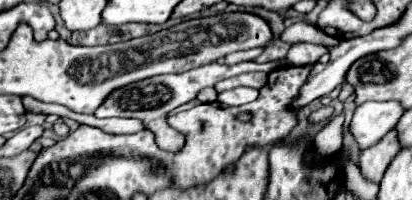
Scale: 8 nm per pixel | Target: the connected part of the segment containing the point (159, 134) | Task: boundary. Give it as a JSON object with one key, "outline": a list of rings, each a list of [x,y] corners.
{"outline":[[[285,58],[283,60],[273,60],[273,62],[265,62],[265,64],[257,64],[257,62],[241,62],[241,64],[233,64],[233,66],[225,66],[225,64],[217,64],[217,62],[211,62],[211,64],[205,64],[205,66],[199,66],[199,68],[191,68],[187,72],[181,72],[181,74],[163,74],[163,76],[153,76],[153,78],[147,78],[147,80],[139,80],[135,84],[127,84],[127,86],[121,86],[121,88],[115,88],[107,98],[105,102],[93,112],[97,118],[111,118],[111,116],[121,116],[121,118],[137,118],[143,122],[145,128],[149,128],[153,134],[155,134],[155,142],[161,150],[167,150],[167,152],[179,152],[183,146],[185,146],[185,136],[181,132],[177,132],[175,128],[171,128],[167,124],[167,114],[171,110],[175,110],[177,106],[181,104],[187,104],[191,100],[195,100],[195,96],[207,88],[207,86],[213,86],[215,82],[223,80],[223,78],[231,78],[231,76],[237,76],[237,74],[243,74],[243,72],[271,72],[275,68],[281,68],[285,66]]]}

